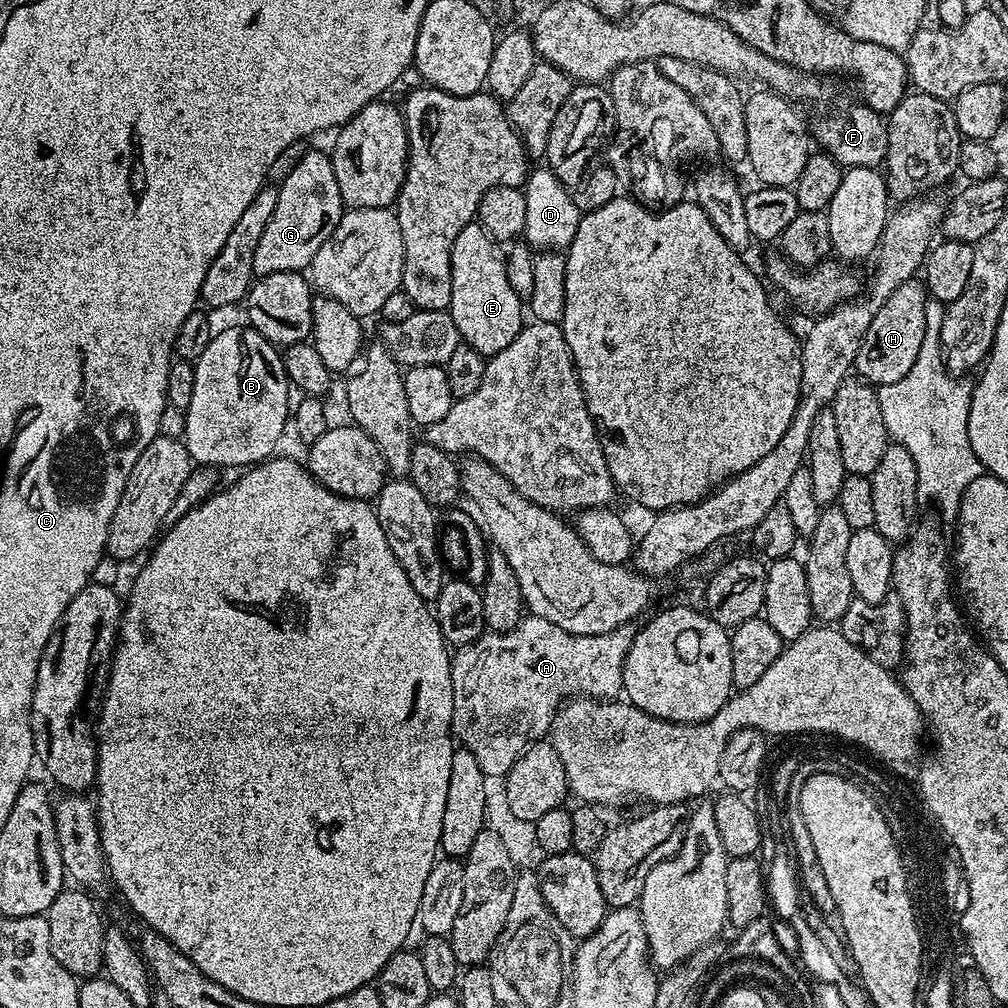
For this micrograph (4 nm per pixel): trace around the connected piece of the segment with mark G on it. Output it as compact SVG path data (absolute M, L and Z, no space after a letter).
M305 151L298 166L294 166L294 170L290 170L290 174L278 186L278 206L274 206L274 214L265 232L262 233L262 239L258 242L258 250L254 250L253 277L259 278L279 272L304 272L311 265L314 254L318 254L322 242L326 242L326 238L334 234L345 211L346 205L338 190L338 178L334 178L331 155L327 151Z

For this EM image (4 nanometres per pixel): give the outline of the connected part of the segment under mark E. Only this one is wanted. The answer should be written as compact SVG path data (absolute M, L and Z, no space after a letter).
M473 222L465 226L462 234L454 238L452 247L452 289L450 290L450 306L447 308L453 316L454 325L457 327L461 341L468 344L474 350L478 350L485 358L498 354L514 342L521 328L526 323L524 312L520 309L522 298L510 290L510 281L506 278L506 266L504 265L504 252L497 241L491 240L479 223Z

